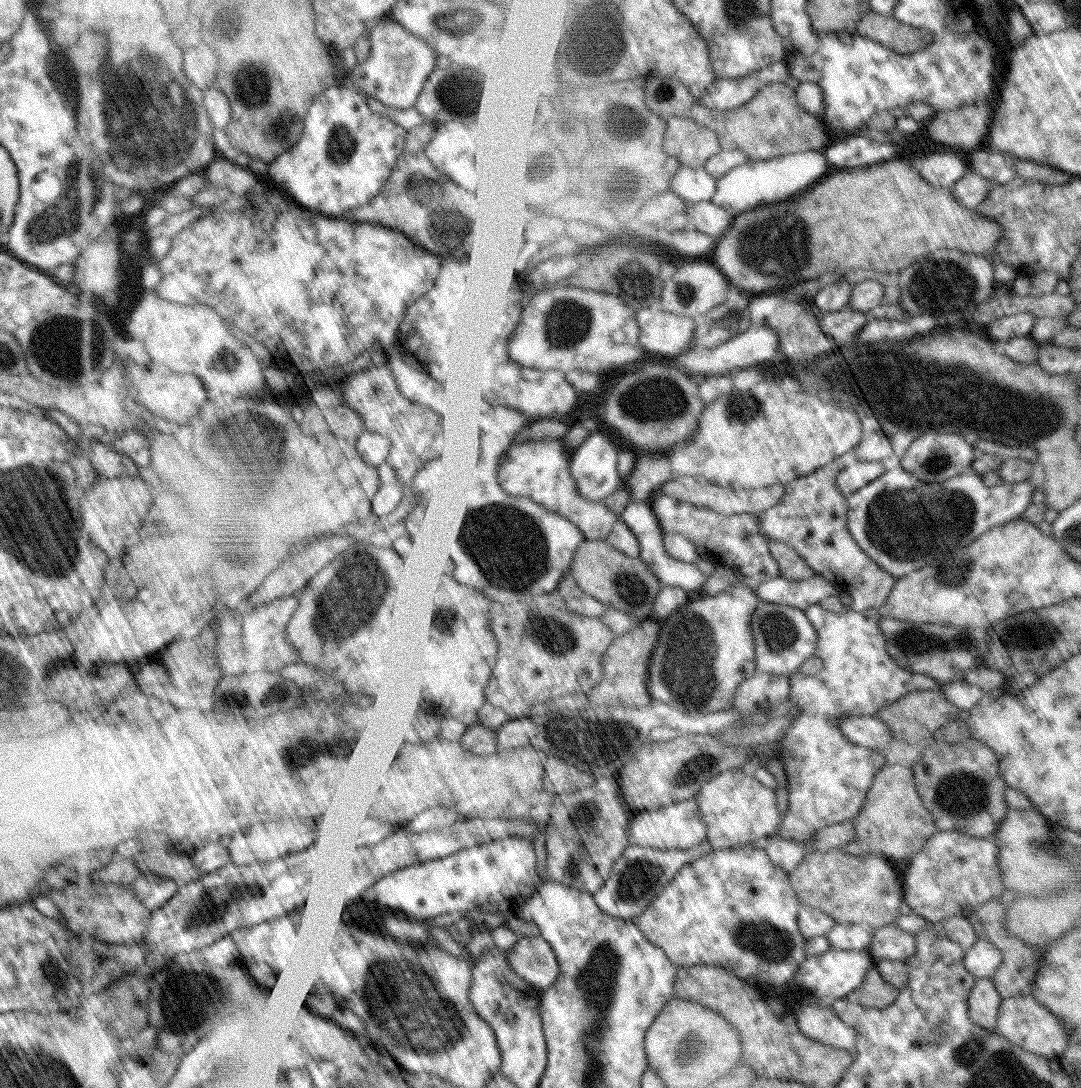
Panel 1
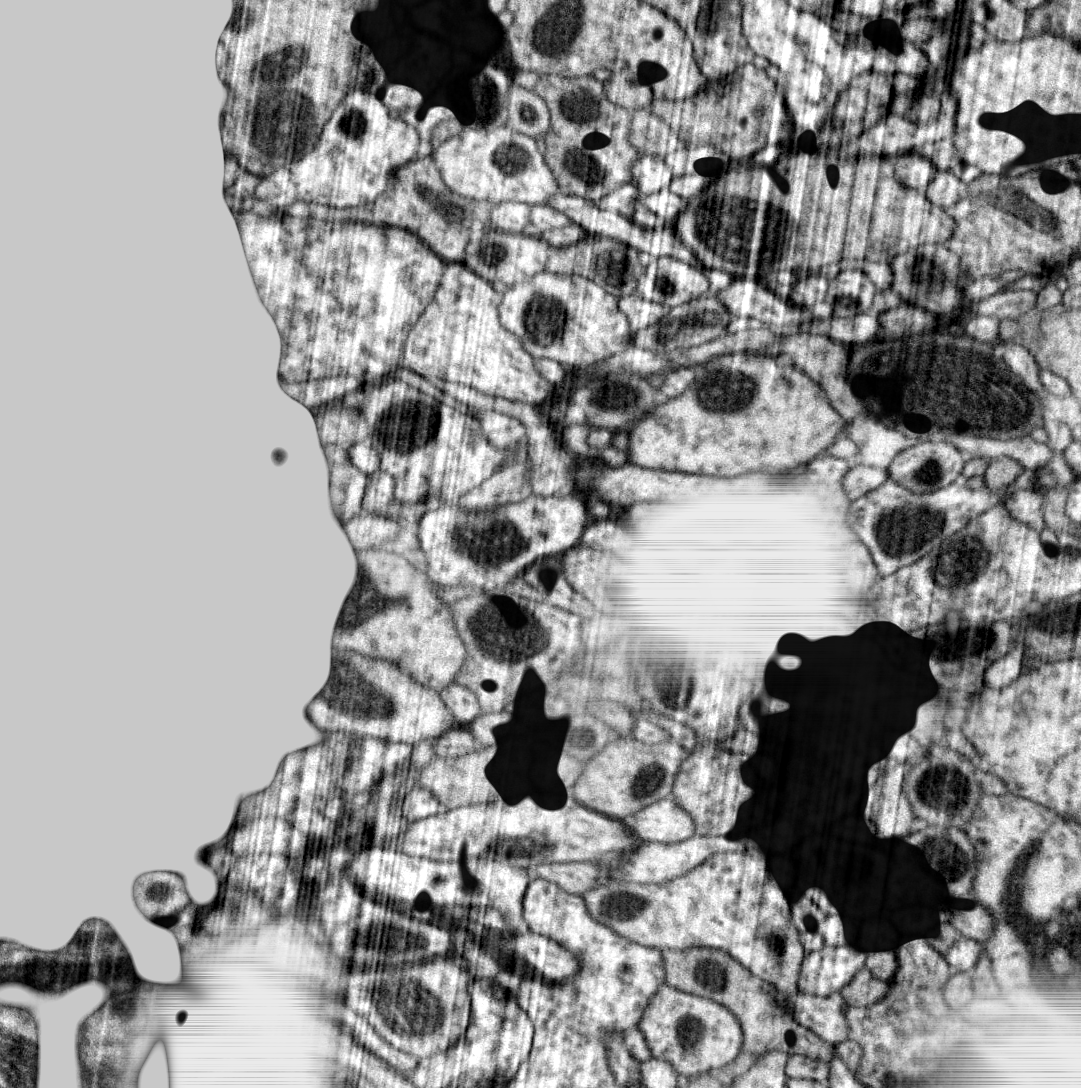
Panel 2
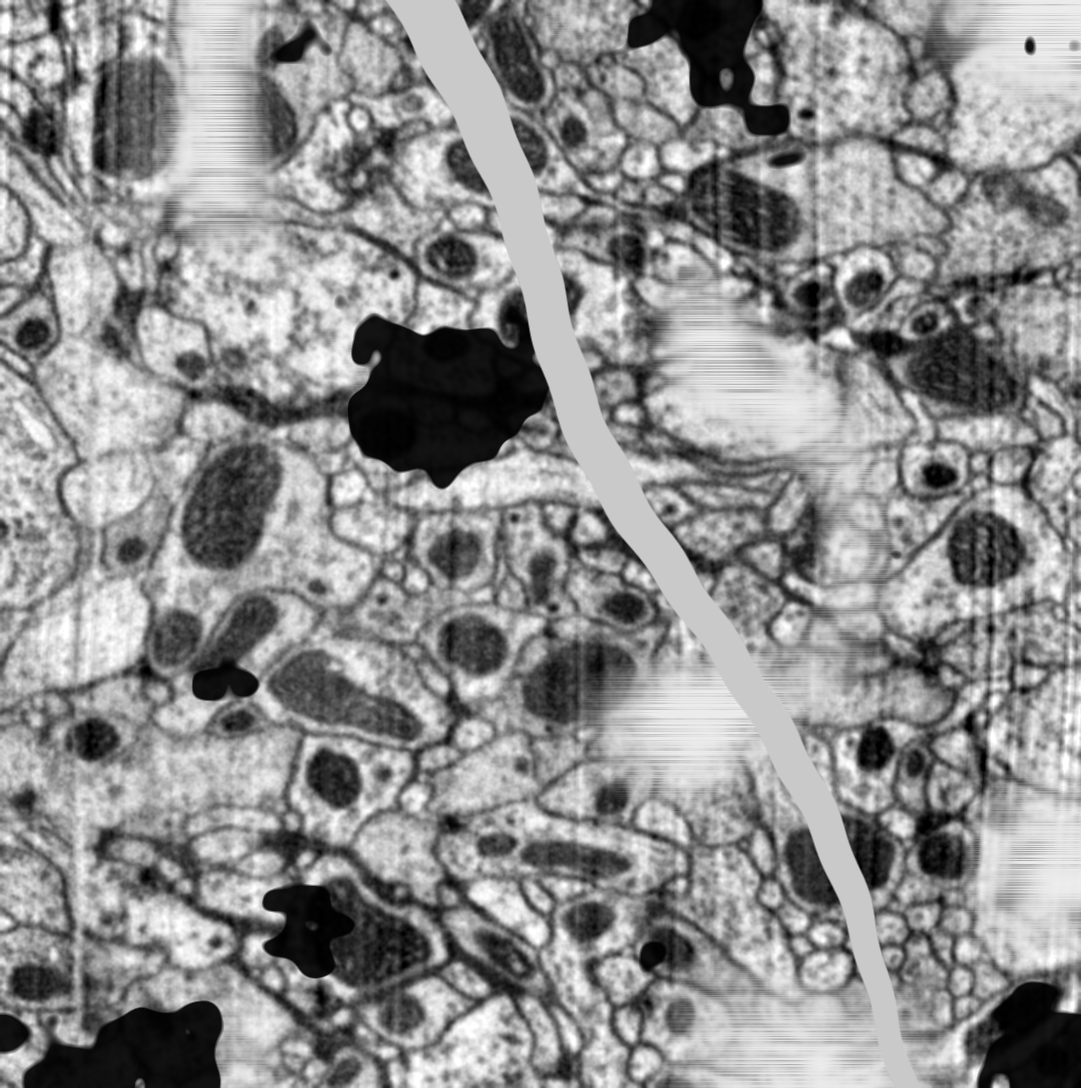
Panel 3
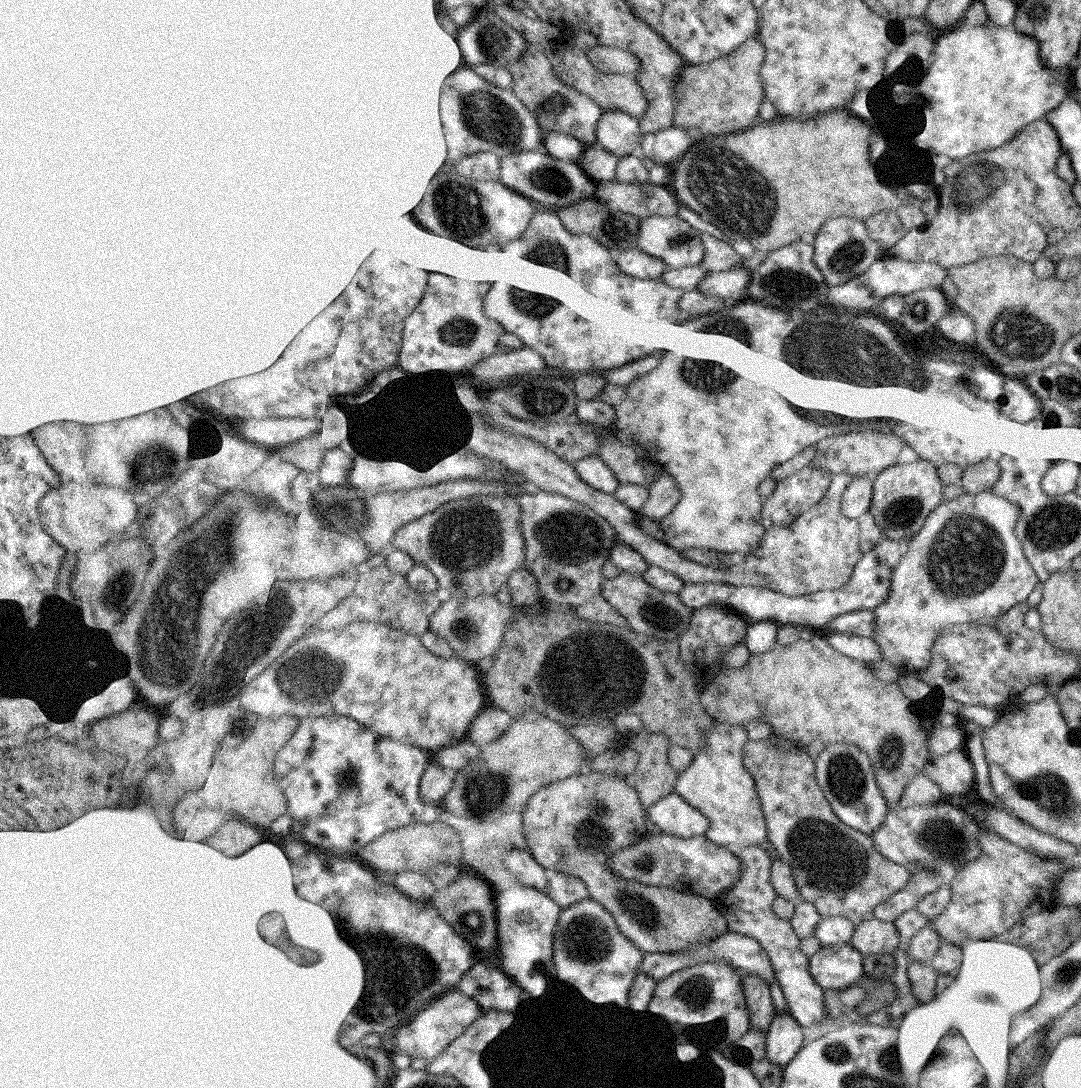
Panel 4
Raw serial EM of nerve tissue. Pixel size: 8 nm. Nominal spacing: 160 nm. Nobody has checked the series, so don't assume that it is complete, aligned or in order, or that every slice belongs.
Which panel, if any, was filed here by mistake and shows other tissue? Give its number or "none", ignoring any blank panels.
none

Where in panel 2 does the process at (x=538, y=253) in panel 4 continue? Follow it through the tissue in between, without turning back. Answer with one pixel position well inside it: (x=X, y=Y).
(x=565, y=318)

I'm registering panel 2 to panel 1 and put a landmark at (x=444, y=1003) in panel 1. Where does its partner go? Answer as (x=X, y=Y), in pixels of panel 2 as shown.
(x=428, y=999)

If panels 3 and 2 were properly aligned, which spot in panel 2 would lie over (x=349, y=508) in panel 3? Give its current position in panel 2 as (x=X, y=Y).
(x=360, y=503)

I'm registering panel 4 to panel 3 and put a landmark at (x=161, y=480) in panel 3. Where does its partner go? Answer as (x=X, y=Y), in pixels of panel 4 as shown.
(x=160, y=508)

